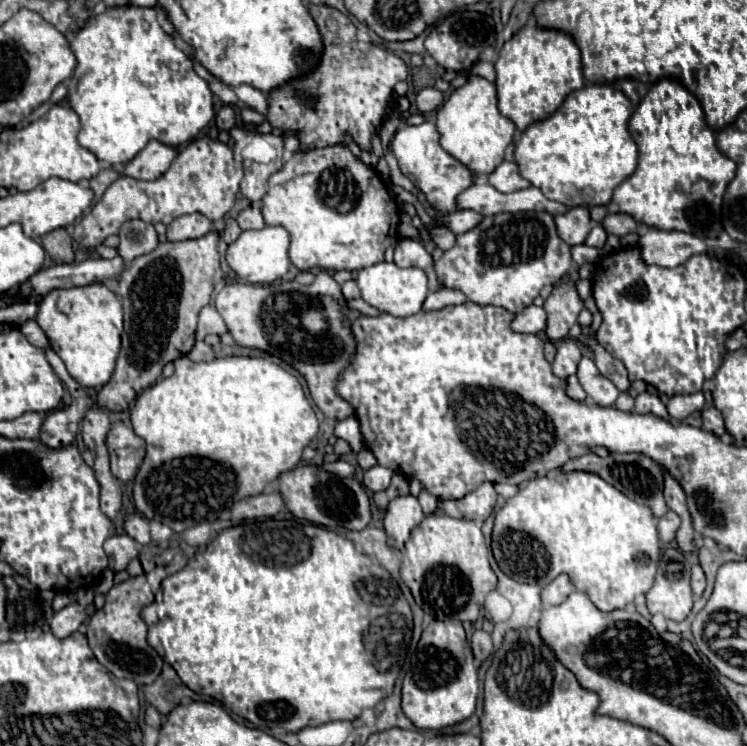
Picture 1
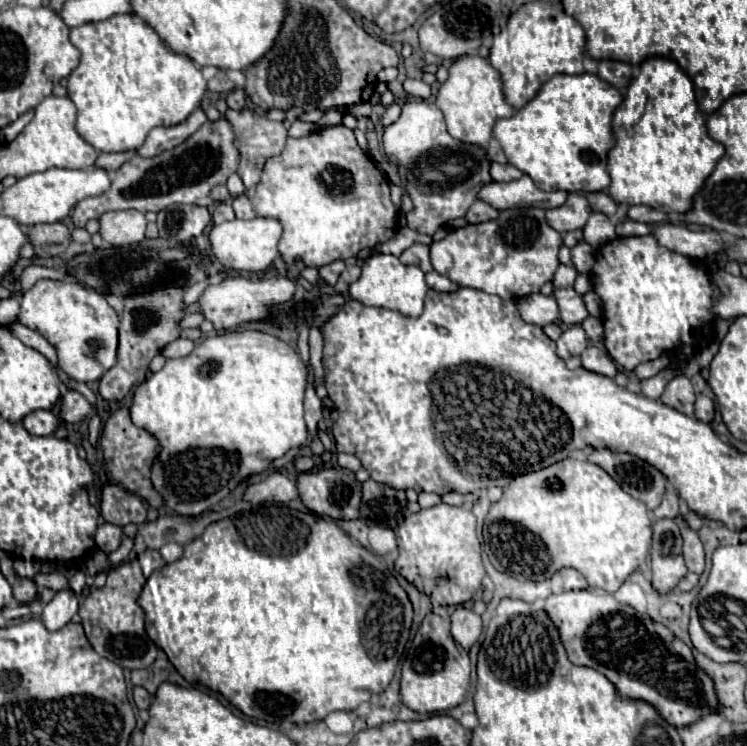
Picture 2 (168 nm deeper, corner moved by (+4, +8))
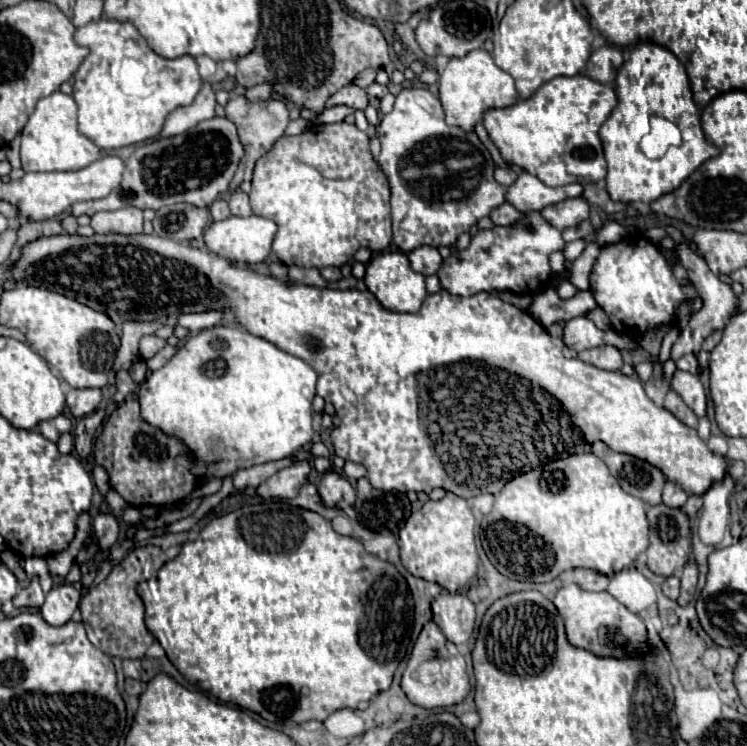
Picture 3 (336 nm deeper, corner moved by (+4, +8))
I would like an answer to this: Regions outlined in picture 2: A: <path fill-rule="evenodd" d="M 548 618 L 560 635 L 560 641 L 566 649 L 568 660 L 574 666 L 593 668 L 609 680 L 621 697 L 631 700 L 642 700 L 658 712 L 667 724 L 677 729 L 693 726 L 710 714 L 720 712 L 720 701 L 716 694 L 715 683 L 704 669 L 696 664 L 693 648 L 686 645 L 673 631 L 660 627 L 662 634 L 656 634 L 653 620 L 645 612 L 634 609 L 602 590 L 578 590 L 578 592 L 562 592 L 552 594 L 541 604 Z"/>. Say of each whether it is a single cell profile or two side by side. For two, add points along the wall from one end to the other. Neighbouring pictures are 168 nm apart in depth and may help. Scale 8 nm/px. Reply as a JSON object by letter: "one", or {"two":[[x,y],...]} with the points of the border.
{"A":"one"}

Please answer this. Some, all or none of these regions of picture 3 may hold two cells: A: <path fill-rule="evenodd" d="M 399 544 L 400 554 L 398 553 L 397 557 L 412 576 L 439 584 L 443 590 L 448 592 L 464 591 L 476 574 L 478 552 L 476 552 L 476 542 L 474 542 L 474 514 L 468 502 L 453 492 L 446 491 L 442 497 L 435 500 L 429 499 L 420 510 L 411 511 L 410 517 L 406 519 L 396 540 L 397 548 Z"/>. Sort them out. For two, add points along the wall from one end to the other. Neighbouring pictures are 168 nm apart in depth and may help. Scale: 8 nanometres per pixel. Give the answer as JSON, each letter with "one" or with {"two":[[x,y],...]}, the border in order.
{"A":"one"}

